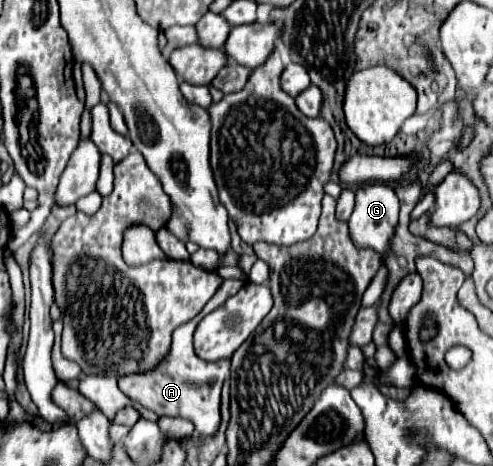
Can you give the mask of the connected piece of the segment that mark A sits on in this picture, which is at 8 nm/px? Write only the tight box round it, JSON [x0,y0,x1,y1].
[118,279,244,435]

